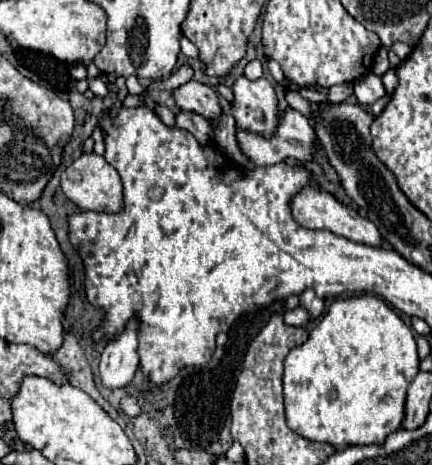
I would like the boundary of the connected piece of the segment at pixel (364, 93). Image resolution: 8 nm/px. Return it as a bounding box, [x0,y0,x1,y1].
[354,72,386,106]

